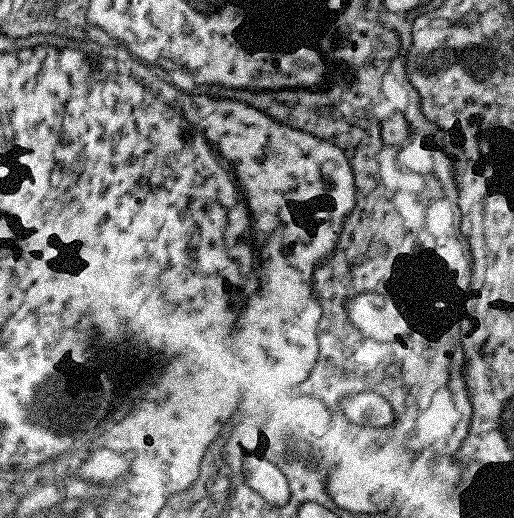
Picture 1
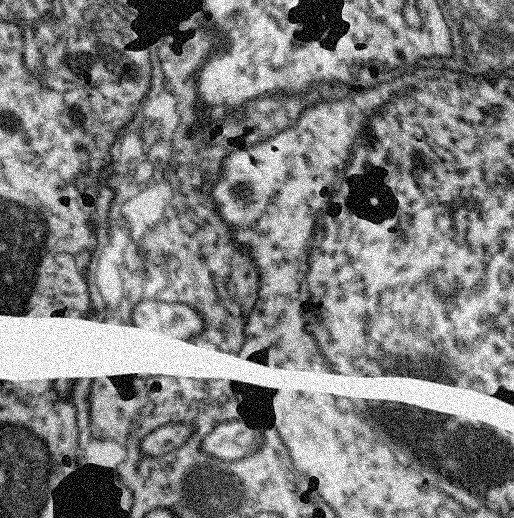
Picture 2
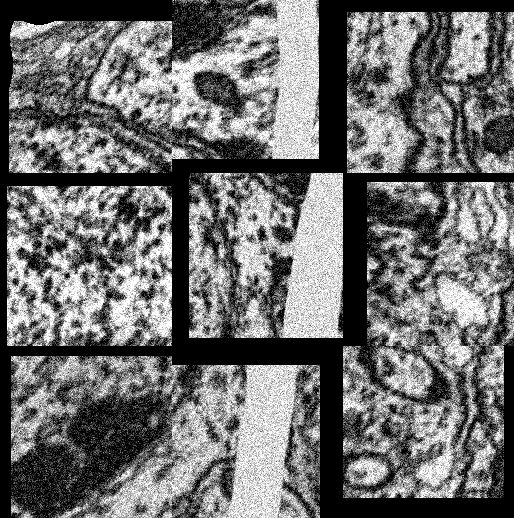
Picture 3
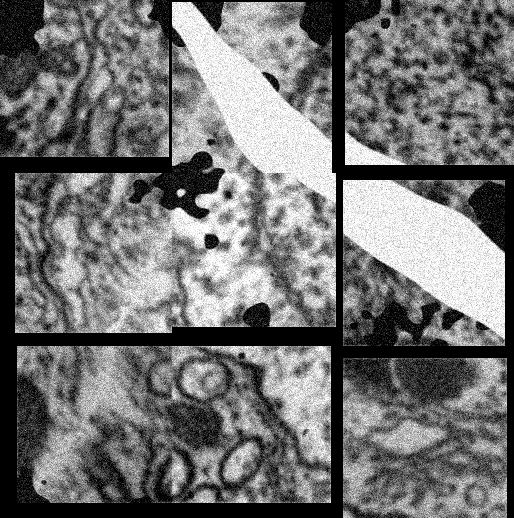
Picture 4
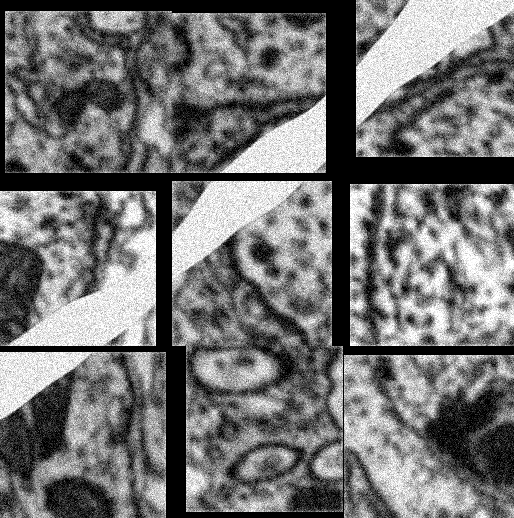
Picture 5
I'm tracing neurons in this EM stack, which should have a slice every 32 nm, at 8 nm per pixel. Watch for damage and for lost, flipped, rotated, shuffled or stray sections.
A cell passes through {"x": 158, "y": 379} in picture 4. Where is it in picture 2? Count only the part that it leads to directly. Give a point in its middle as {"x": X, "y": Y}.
{"x": 169, "y": 437}

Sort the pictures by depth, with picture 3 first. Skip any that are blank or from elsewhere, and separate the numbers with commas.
3, 2, 5, 1, 4

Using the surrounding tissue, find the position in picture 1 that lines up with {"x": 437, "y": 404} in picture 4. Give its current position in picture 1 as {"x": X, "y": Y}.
{"x": 74, "y": 441}

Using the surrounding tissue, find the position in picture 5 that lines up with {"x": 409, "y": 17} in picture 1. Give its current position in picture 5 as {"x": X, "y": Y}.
{"x": 127, "y": 40}

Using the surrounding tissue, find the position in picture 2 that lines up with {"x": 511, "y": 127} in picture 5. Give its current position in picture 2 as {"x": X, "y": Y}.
{"x": 473, "y": 135}

